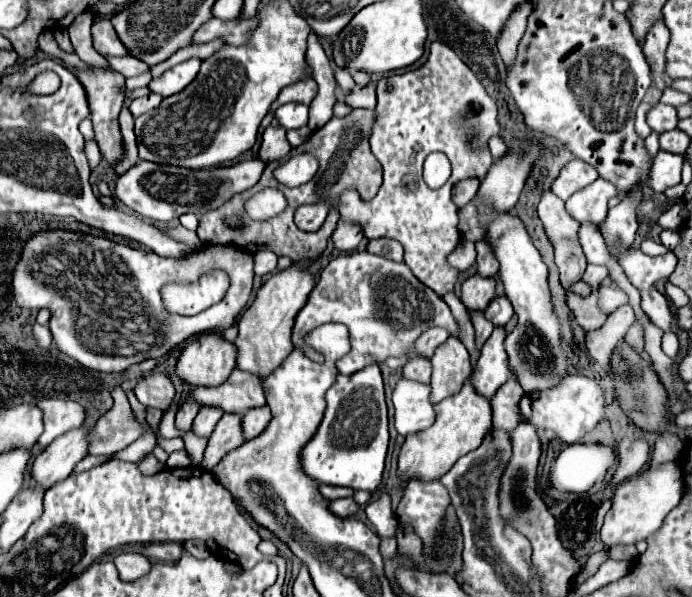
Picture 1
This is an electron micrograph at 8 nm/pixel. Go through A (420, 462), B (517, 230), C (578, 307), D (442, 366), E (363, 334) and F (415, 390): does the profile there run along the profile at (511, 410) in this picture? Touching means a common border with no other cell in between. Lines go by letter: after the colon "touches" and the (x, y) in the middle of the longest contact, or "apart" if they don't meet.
A: touches (491, 413)
B: touches (519, 384)
C: apart
D: apart
E: apart
F: apart

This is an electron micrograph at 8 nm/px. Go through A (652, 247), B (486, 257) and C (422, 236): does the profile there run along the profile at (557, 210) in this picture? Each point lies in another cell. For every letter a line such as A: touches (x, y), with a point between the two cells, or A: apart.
A: apart
B: apart
C: apart

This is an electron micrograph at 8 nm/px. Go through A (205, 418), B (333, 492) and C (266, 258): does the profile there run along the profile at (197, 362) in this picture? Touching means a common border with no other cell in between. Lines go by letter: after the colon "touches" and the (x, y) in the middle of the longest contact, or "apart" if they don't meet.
A: apart
B: apart
C: apart

